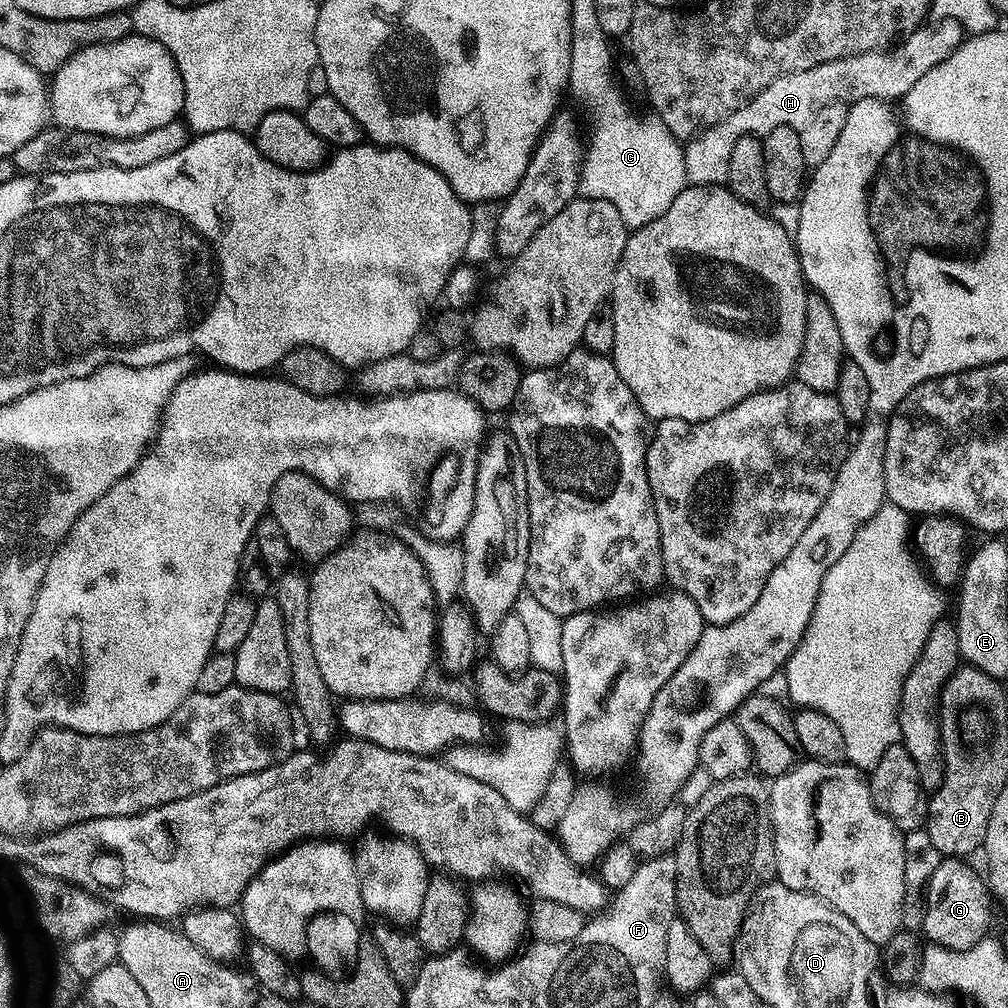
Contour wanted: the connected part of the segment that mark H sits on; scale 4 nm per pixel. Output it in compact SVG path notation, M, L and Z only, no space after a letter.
M936 18L931 22L925 22L908 33L891 50L822 62L805 72L786 74L770 82L770 86L763 88L747 104L703 129L683 145L688 184L723 185L728 179L730 150L734 150L734 142L738 142L738 138L743 136L751 134L763 137L764 133L778 126L790 126L799 130L827 104L855 102L866 98L899 101L908 93L910 86L914 86L914 82L918 82L922 74L926 74L926 70L934 70L934 66L938 66L938 62L942 62L965 39L963 26L954 18Z

